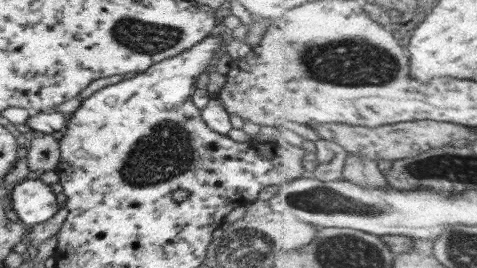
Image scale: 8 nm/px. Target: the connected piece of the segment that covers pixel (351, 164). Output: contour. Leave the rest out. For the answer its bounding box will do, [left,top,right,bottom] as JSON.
[344,154,392,189]

